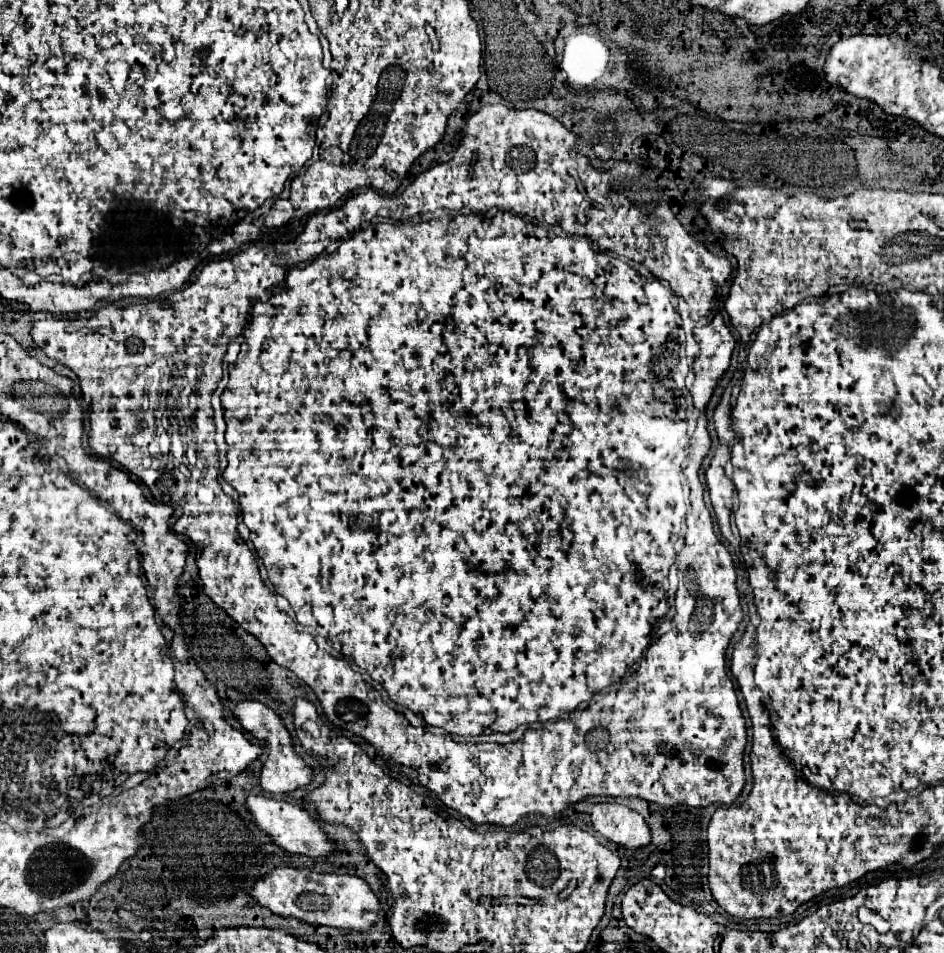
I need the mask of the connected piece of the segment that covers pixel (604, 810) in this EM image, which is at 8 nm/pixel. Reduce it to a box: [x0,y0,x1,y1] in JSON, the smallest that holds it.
[591,804,651,850]

